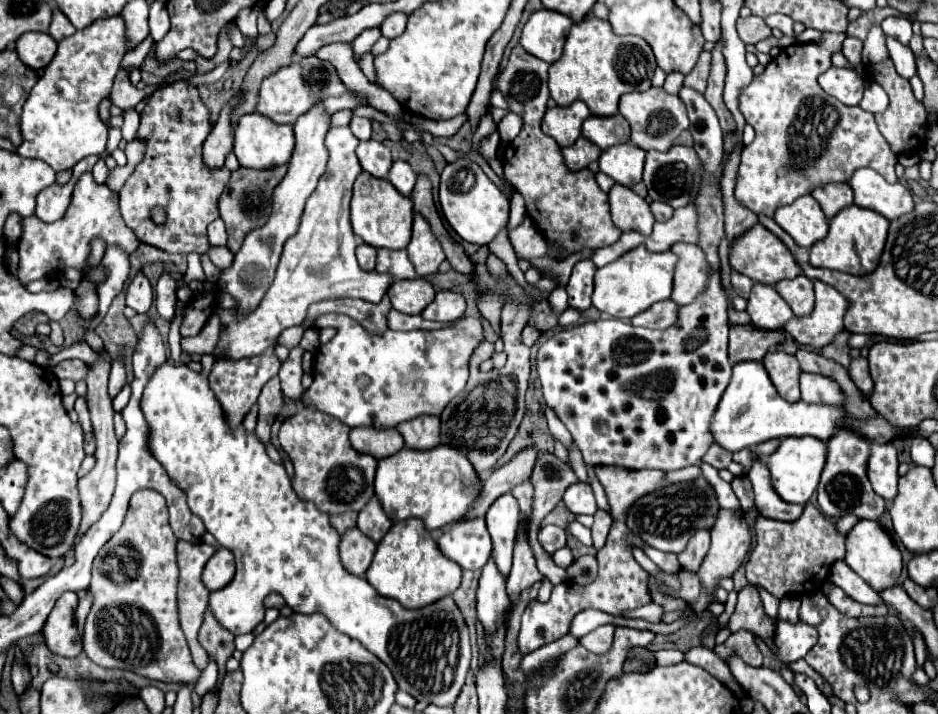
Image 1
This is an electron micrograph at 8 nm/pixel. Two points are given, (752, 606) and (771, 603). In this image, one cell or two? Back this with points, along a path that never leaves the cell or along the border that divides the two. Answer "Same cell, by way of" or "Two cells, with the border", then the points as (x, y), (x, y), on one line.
Two cells, with the border (757, 589), (758, 595), (760, 595), (760, 599), (762, 600), (762, 605), (764, 606), (764, 613), (766, 613), (766, 617), (776, 622)

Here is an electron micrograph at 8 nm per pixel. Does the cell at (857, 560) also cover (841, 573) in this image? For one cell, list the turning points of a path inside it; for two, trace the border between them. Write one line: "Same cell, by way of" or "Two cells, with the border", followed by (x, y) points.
Two cells, with the border (843, 560), (856, 575), (859, 575), (874, 591), (878, 592)

